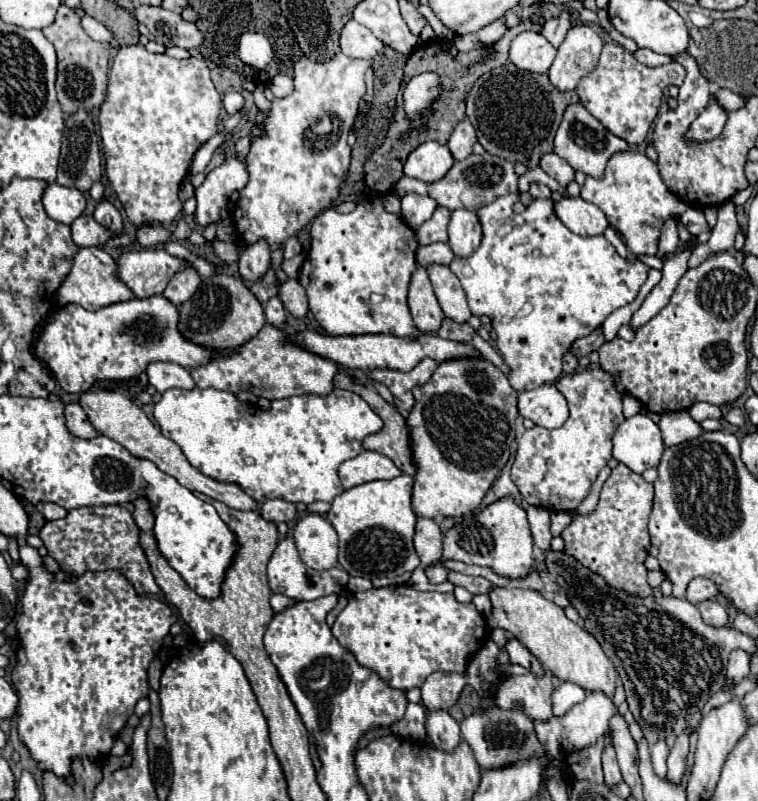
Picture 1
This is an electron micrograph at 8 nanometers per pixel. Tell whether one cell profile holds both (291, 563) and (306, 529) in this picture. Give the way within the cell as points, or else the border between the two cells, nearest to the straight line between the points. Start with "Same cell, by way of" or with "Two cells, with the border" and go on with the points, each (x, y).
Two cells, with the border (292, 537), (295, 541), (295, 546), (297, 547), (301, 560), (305, 562), (305, 564), (307, 564), (309, 568), (321, 571), (339, 566)

